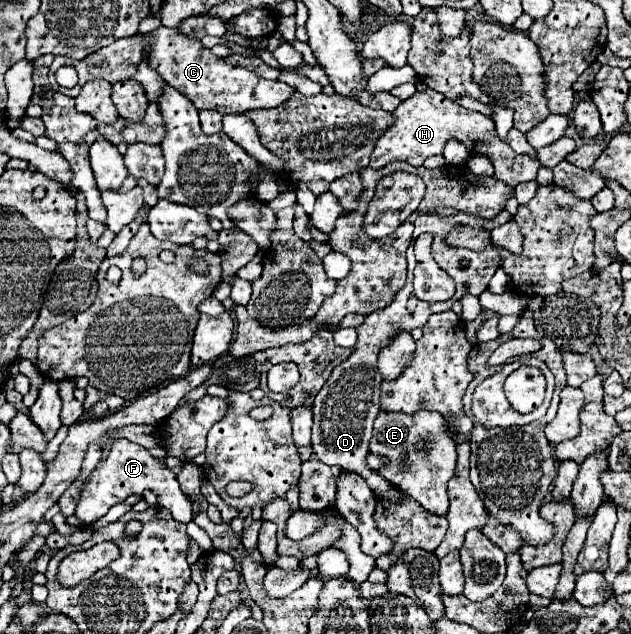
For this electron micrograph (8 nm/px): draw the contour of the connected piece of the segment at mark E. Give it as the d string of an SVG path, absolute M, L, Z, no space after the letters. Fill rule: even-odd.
M380 411L374 421L374 435L370 441L370 453L384 455L390 463L380 469L380 473L396 485L402 493L414 497L426 511L436 515L446 515L448 511L448 495L446 483L454 475L456 469L456 441L444 431L444 419L432 411L418 411L414 415L394 415ZM426 443L430 449L418 451L416 447ZM408 459L408 469L406 469Z

